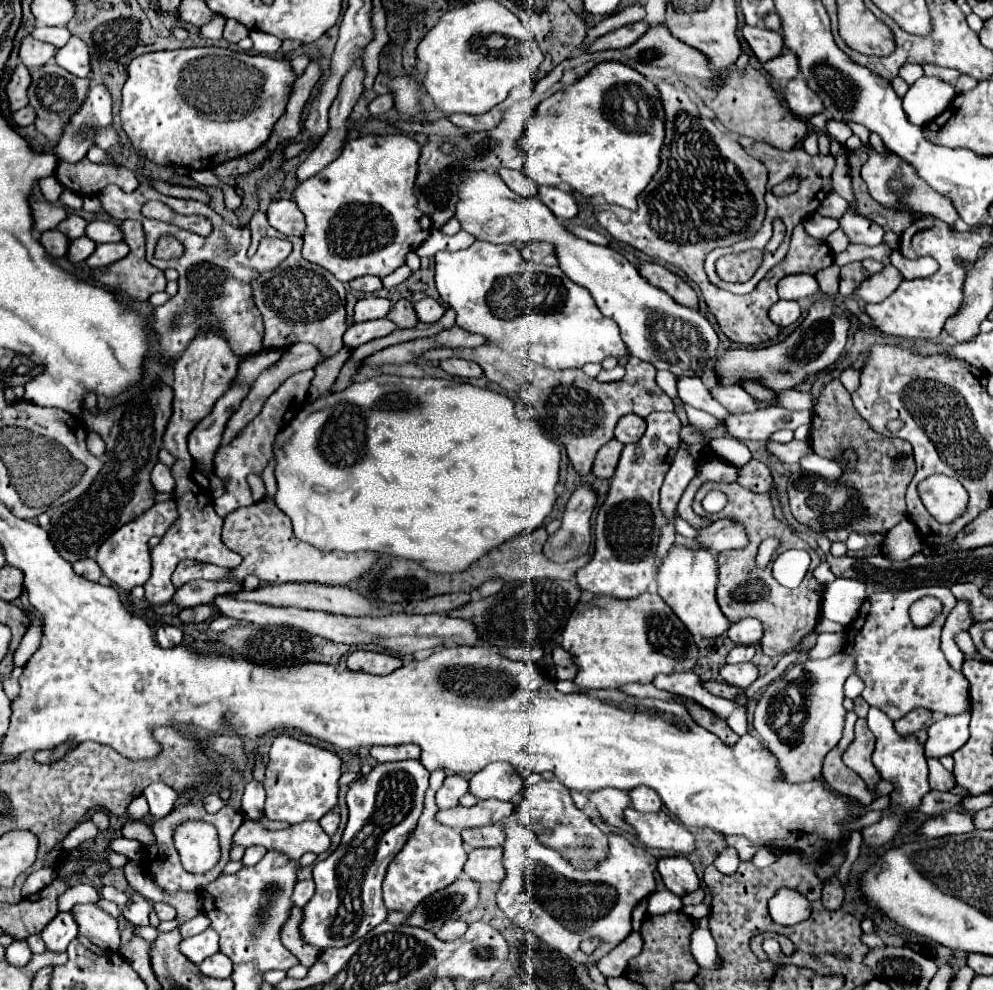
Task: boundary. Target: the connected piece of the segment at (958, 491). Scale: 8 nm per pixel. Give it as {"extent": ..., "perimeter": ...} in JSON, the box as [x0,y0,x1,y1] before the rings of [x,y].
{"extent":[918,475,968,523],"perimeter":[[[932,475],[918,485],[918,495],[928,513],[940,523],[952,523],[968,507],[968,493],[960,481],[946,475]]]}

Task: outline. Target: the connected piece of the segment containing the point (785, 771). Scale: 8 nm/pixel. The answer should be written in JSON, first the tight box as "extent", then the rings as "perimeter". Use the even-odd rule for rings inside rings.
{"extent":[754,651,852,783],"perimeter":[[[840,651],[828,659],[796,663],[760,695],[754,713],[754,729],[764,739],[768,751],[776,757],[780,777],[788,783],[802,783],[822,775],[822,761],[826,753],[842,737],[846,715],[846,709],[842,707],[842,687],[850,675],[852,659]]]}

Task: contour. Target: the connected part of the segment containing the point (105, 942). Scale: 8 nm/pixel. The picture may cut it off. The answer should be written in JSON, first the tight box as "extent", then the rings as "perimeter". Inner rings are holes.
{"extent":[72,903,120,951],"perimeter":[[[82,903],[72,907],[74,921],[78,925],[78,933],[82,937],[92,939],[94,945],[100,949],[116,951],[120,943],[118,933],[118,921],[110,917],[106,911],[102,911],[96,903]]]}

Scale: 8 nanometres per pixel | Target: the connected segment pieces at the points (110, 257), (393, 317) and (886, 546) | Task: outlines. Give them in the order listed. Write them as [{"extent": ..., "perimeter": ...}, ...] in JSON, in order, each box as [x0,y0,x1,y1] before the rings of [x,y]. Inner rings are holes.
[{"extent":[84,243,128,269],"perimeter":[[[104,243],[104,245],[96,245],[94,253],[84,261],[88,267],[98,269],[104,265],[110,265],[118,259],[122,259],[124,255],[128,255],[128,245],[126,243]]]},{"extent":[388,299,418,327],"perimeter":[[[400,299],[400,301],[396,301],[394,303],[394,307],[390,309],[390,313],[388,313],[388,319],[392,321],[392,323],[396,323],[398,327],[414,327],[416,323],[418,323],[418,319],[416,319],[416,311],[414,311],[414,307],[412,307],[412,303],[408,301],[408,299]]]},{"extent":[882,519,924,561],"perimeter":[[[904,519],[892,531],[888,531],[882,543],[882,555],[896,561],[910,559],[912,553],[918,553],[922,549],[924,549],[924,541],[910,519]]]}]

